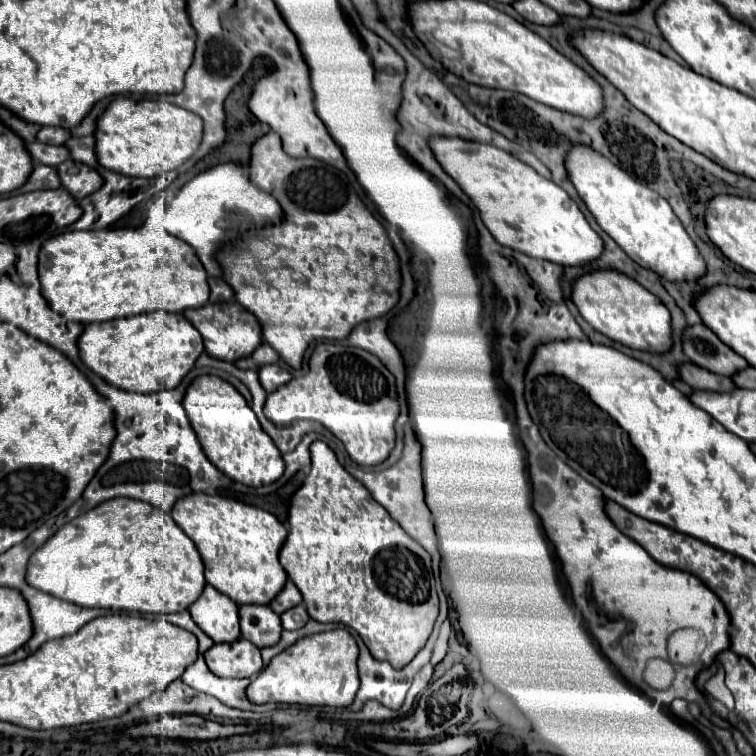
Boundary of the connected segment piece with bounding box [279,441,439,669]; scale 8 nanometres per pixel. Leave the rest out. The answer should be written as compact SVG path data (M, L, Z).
M323 441L311 443L309 451L311 473L291 497L287 513L289 533L281 545L279 563L301 591L311 619L319 623L343 623L355 629L375 659L389 661L395 669L403 669L425 645L439 613L437 579L431 573L431 557L419 543L409 539L391 515L371 499L369 491L339 465L335 453Z

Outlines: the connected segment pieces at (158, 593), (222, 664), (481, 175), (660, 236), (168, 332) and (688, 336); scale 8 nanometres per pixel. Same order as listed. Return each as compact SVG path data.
M115 497L85 511L59 527L31 557L25 571L27 585L81 607L101 607L139 613L185 611L203 591L203 563L195 543L175 525L169 513L127 497Z
M243 637L233 643L215 643L203 657L217 677L253 677L263 669L259 649Z
M431 137L429 147L437 159L437 163L443 167L447 175L467 193L467 197L475 203L479 209L481 221L485 227L491 231L495 241L503 247L511 247L515 251L521 251L529 257L539 257L553 261L557 265L581 265L583 261L591 261L601 255L603 251L603 241L601 237L591 229L587 223L585 215L579 211L577 203L569 199L569 195L555 185L551 179L541 177L535 173L527 163L515 159L507 151L501 151L493 145L481 143L481 141L467 141L467 139L457 139L457 137Z
M575 143L565 153L565 171L597 225L635 263L659 273L669 281L691 281L705 271L705 261L701 259L695 243L689 239L681 221L661 195L651 191L647 185L637 183L599 151L583 143Z
M155 311L85 325L77 347L81 361L109 385L133 393L155 393L179 385L201 355L203 341L183 313Z
M703 323L687 325L683 329L683 353L699 367L707 367L709 371L727 377L731 377L731 371L739 371L739 367L747 365L743 357L733 349L727 349L725 343Z

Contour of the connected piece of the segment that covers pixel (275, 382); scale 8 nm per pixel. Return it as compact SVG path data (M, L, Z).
M263 365L259 369L259 381L261 381L261 387L271 393L275 391L277 387L281 387L283 383L287 383L291 379L289 371L287 369L281 369L279 365Z

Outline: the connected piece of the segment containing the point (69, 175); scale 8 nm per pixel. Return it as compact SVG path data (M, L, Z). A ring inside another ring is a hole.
M67 159L65 163L61 163L57 167L57 175L61 179L61 185L77 201L91 195L91 191L97 191L101 187L101 177L95 169L83 165L83 163L75 163L71 159Z

